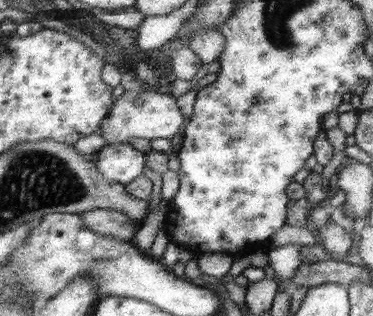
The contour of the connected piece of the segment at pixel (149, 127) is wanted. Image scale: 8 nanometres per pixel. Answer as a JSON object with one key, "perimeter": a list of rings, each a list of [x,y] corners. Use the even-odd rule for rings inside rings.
{"perimeter":[[[125,91],[117,98],[113,110],[103,119],[101,136],[105,138],[104,146],[114,146],[117,143],[130,145],[132,139],[146,138],[174,138],[184,124],[184,116],[180,114],[180,108],[176,104],[176,98],[168,93],[144,91],[134,93]]]}

